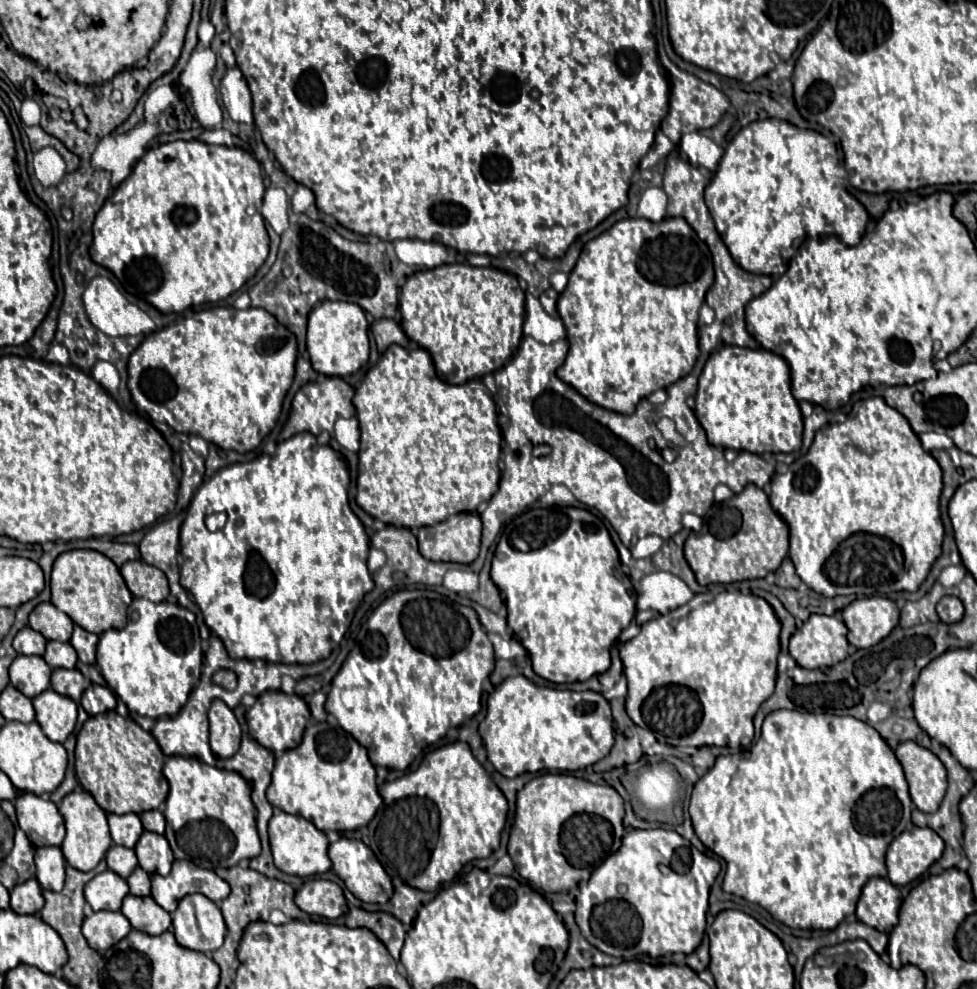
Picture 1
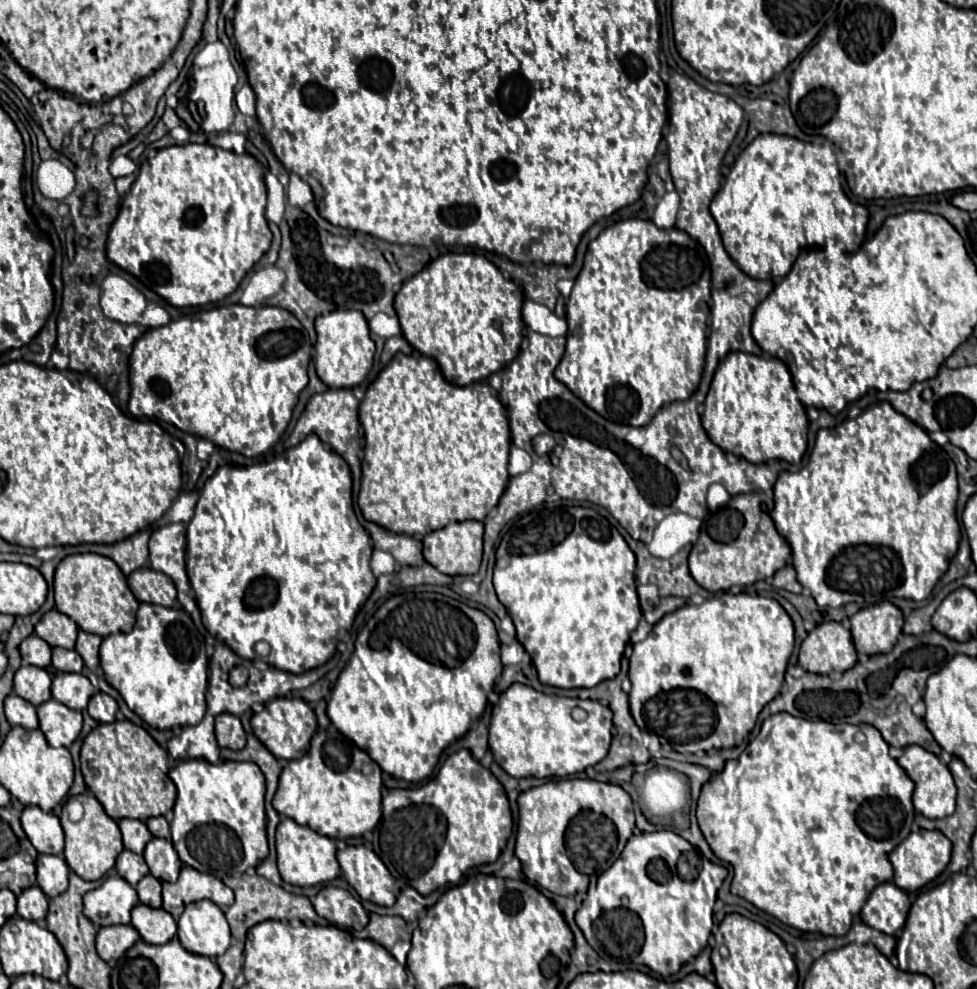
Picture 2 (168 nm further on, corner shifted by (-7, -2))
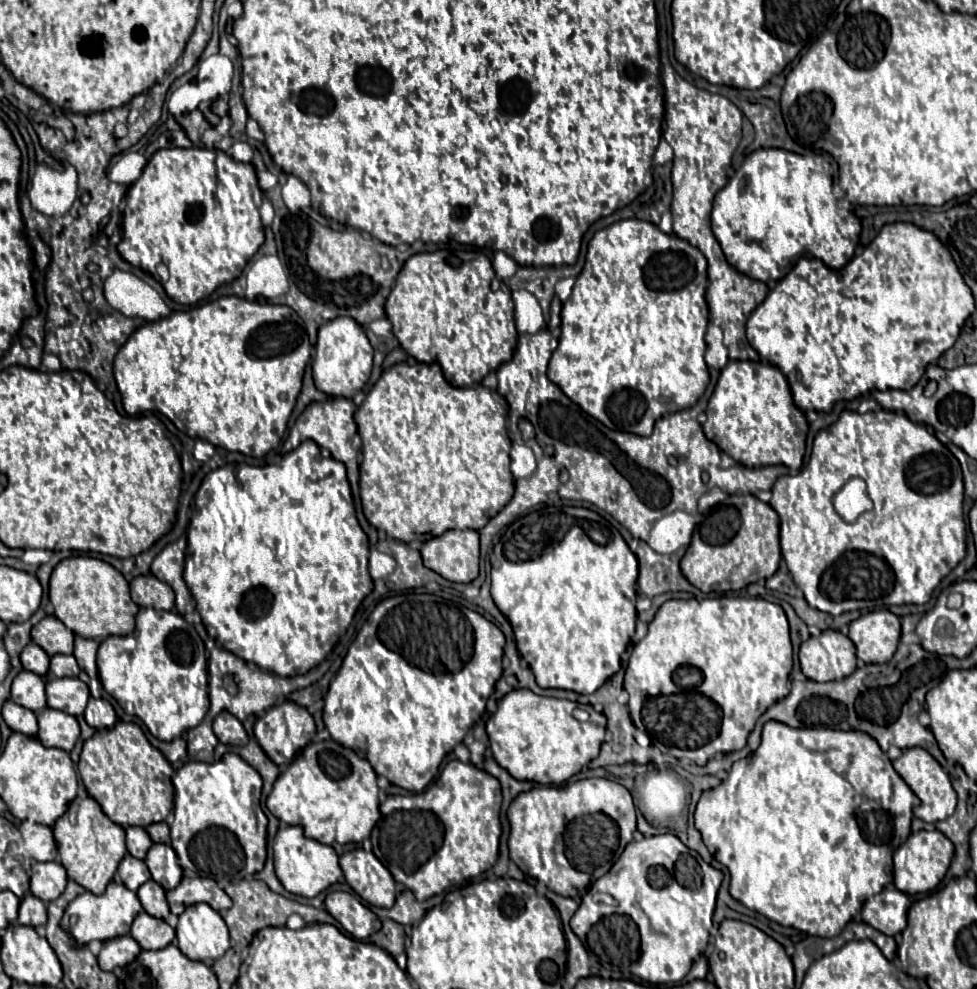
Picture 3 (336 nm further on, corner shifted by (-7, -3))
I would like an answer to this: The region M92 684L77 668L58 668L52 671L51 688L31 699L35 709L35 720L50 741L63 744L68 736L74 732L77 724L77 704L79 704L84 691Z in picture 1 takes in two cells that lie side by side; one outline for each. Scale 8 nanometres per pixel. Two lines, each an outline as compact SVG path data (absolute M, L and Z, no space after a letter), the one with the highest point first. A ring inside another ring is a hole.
M58 668L52 671L51 688L60 695L70 697L76 704L79 704L84 691L92 684L77 668Z
M48 688L34 697L35 720L50 741L63 744L77 724L77 704L70 697Z

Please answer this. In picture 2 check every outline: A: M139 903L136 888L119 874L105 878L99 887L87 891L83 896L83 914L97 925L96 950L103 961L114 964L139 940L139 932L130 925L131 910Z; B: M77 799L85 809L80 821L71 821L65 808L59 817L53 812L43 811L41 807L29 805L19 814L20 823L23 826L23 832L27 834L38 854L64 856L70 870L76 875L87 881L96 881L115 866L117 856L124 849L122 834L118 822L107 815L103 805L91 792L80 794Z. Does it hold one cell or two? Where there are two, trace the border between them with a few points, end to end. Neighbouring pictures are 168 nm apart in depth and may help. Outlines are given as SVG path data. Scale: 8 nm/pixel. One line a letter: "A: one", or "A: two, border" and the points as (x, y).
A: two, border (129, 924), (118, 923), (97, 926)
B: two, border (60, 817), (59, 822), (64, 832), (64, 855)

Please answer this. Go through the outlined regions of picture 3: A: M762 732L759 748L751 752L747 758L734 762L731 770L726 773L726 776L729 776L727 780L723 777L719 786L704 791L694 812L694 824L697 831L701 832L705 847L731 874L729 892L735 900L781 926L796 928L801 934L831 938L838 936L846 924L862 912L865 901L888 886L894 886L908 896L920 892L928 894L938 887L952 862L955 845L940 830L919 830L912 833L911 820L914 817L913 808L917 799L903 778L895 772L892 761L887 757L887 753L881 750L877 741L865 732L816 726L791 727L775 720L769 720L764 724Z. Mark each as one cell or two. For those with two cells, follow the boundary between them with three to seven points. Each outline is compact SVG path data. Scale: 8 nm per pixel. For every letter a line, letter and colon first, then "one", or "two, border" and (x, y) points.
A: two, border (911, 832), (894, 850), (892, 856), (893, 885)

